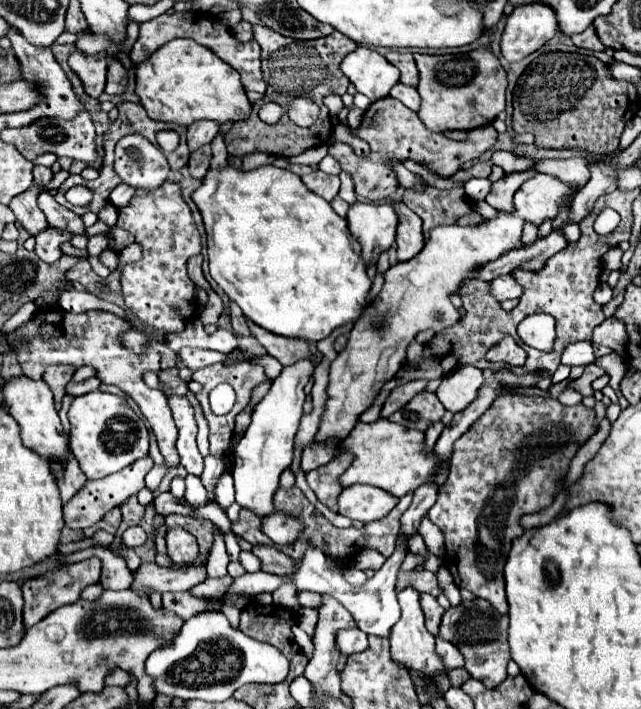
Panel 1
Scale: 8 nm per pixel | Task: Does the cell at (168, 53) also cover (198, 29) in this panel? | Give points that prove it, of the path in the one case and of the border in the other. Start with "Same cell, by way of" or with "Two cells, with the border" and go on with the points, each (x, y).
Two cells, with the border (134, 65), (146, 60), (157, 48), (166, 44), (169, 40), (192, 38), (201, 46), (212, 50), (221, 60), (224, 60), (235, 70)

